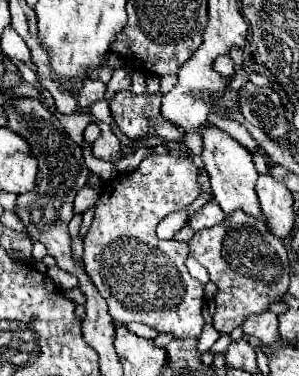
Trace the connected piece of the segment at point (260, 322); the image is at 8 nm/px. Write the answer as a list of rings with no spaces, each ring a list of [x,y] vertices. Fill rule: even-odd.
[[[264,312],[264,314],[254,314],[252,318],[246,318],[244,324],[244,334],[256,336],[260,338],[260,344],[264,348],[280,342],[280,334],[278,334],[278,316],[272,312]]]

